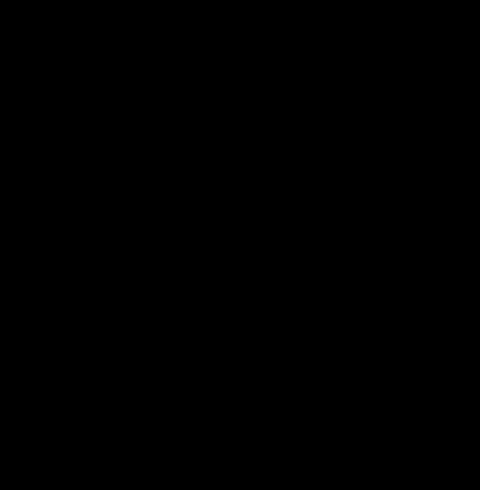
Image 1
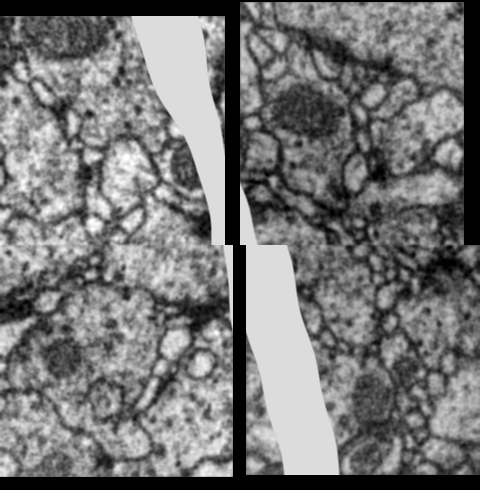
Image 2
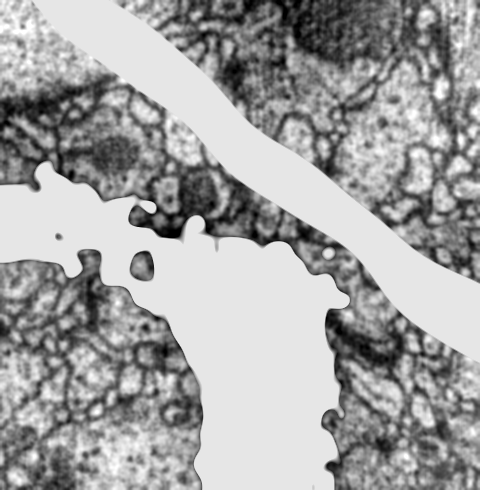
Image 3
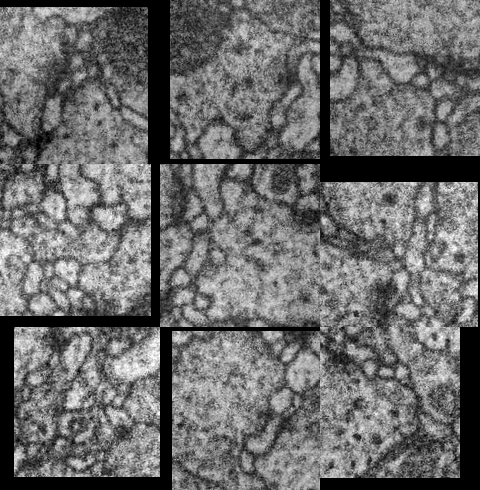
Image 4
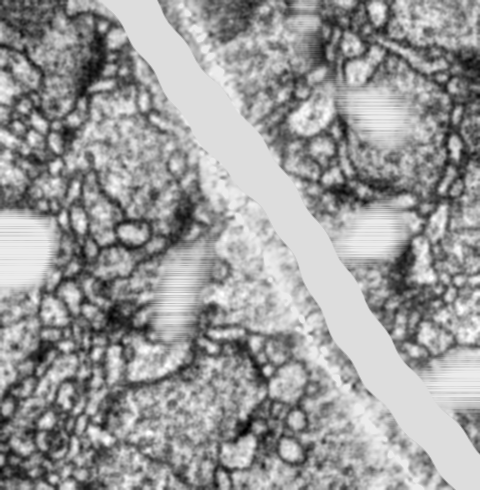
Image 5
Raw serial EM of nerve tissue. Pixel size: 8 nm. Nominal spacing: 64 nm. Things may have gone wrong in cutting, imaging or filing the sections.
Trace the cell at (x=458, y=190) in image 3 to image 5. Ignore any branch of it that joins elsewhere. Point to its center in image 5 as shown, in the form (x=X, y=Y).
(x=131, y=160)

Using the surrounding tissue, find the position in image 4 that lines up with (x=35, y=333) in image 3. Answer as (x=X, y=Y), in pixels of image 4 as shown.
(x=445, y=322)

